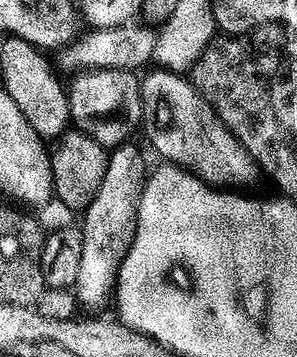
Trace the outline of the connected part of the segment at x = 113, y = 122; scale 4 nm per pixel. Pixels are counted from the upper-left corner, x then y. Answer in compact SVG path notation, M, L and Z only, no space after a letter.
M97 68L84 70L67 89L71 123L94 142L106 149L125 143L132 131L137 131L140 118L140 81L135 71L126 68Z

